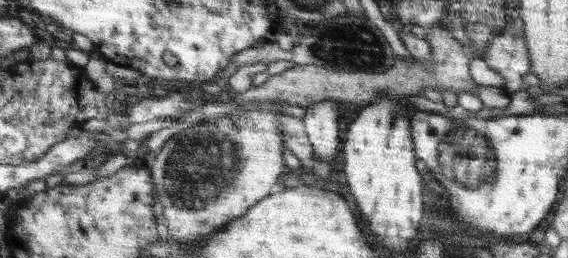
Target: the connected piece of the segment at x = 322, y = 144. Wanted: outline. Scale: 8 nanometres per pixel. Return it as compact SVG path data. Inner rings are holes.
M337 100L313 104L313 106L305 108L307 114L303 118L303 126L309 132L311 144L315 146L315 156L329 160L331 164L339 152L339 144L345 142L343 138L339 138L339 134L341 134L341 130L339 130L341 104L343 102L337 102Z

